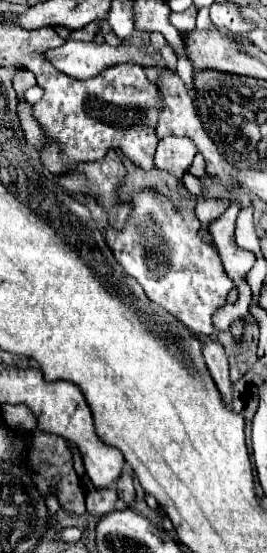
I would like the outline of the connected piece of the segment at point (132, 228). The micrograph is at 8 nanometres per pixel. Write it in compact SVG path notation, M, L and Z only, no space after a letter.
M153 192L135 194L135 204L123 230L107 226L107 244L113 250L117 262L133 276L145 290L145 294L181 320L191 332L217 336L219 330L213 326L213 316L223 308L229 290L233 288L231 278L225 274L219 254L199 240L199 220L193 214L193 204L175 206L167 198Z

